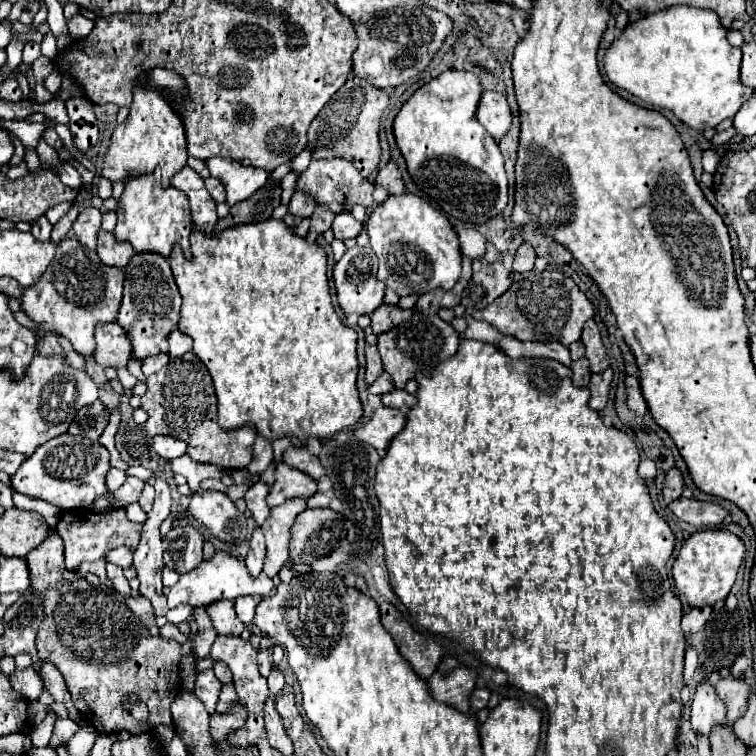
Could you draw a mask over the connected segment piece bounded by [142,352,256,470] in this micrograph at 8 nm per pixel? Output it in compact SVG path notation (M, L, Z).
M192 354L180 358L170 358L170 362L146 380L146 394L142 396L142 410L148 412L144 424L148 436L166 434L186 440L186 454L194 462L216 464L224 470L242 470L252 460L252 444L256 438L255 428L240 428L234 432L224 432L216 422L216 394L212 378L206 366Z

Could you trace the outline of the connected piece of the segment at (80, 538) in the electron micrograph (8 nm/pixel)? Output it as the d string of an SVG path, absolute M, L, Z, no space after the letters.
M86 508L66 510L60 514L60 520L56 524L56 534L64 540L64 564L68 570L74 570L84 560L94 562L104 558L116 546L136 548L140 540L140 530L142 524L130 522L126 518L126 512L120 510L116 510L114 514L92 514L92 510Z

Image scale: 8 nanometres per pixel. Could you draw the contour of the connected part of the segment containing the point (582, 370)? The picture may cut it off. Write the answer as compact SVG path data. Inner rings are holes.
M582 358L582 360L576 360L570 364L574 376L572 376L572 382L578 386L578 388L586 388L588 382L590 382L590 370L588 370L588 360Z

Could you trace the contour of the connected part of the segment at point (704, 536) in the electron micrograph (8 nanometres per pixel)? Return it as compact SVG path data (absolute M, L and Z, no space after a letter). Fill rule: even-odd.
M700 530L684 542L672 564L672 578L676 590L680 596L688 600L692 608L712 606L714 602L724 600L730 594L730 588L736 582L736 574L742 560L744 544L738 536L726 530Z

